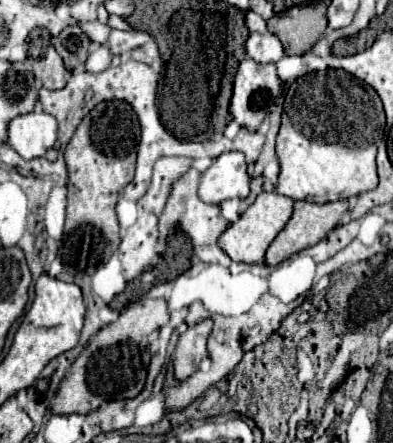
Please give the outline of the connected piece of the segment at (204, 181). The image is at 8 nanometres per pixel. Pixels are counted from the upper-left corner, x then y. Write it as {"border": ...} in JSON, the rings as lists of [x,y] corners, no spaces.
{"border":[[[230,151],[214,159],[208,171],[202,173],[198,195],[204,203],[218,205],[226,199],[244,199],[248,197],[250,177],[246,173],[244,155]]]}

